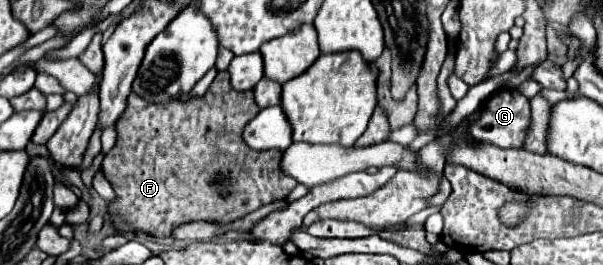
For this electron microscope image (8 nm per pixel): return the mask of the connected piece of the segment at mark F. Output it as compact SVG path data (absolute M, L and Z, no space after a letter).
M227 71L217 73L205 97L187 103L179 99L149 103L137 93L131 93L127 109L117 123L117 143L103 159L103 173L117 195L113 203L107 203L115 231L173 237L173 229L183 223L231 223L275 199L285 199L297 181L281 171L283 151L255 151L249 149L241 137L245 125L259 111L253 91L235 91L229 83Z

